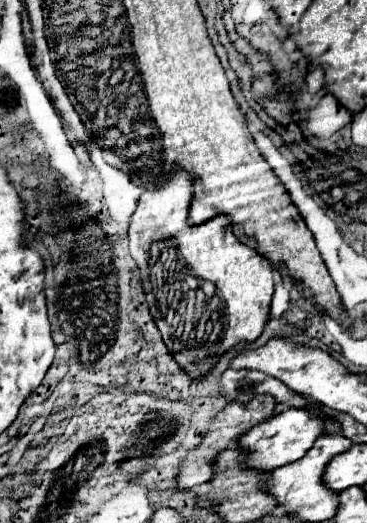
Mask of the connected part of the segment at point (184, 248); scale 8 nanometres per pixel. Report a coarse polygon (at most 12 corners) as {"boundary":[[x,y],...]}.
{"boundary":[[178,166],[130,246],[168,350],[198,378],[260,336],[274,268],[228,214],[188,224]]}

